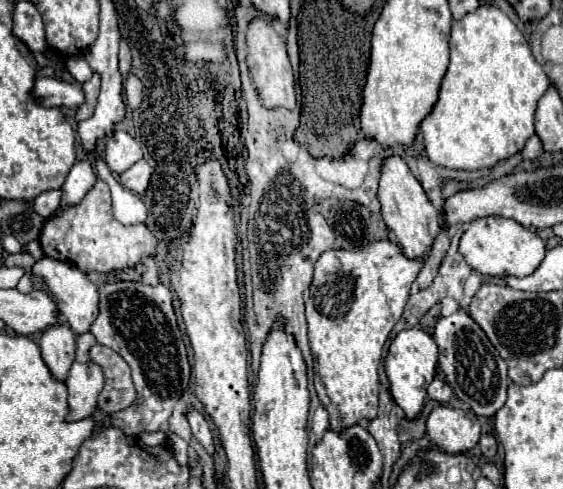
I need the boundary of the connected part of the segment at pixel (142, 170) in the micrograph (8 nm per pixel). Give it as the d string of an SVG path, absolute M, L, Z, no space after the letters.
M140 159L120 175L120 185L134 191L136 195L144 195L150 183L150 175L152 175L152 167L144 159Z

